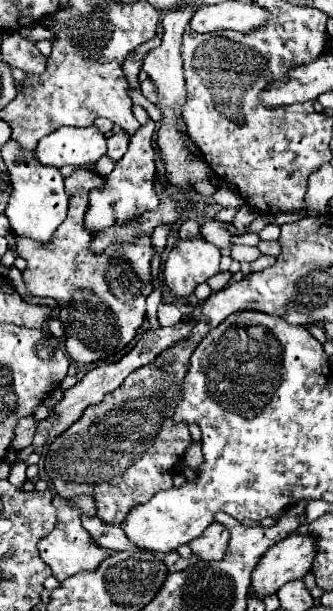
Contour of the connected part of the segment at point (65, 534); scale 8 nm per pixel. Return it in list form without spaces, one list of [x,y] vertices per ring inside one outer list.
[[[56,495],[52,499],[52,504],[57,508],[57,524],[55,524],[55,528],[53,528],[47,536],[43,536],[43,538],[39,540],[39,554],[41,554],[41,560],[53,570],[53,576],[55,576],[59,582],[71,578],[71,576],[77,574],[77,572],[95,570],[109,554],[113,554],[113,550],[105,550],[105,548],[101,548],[101,546],[91,544],[91,534],[81,526],[80,517],[83,512],[89,512],[90,514],[96,513],[93,496],[83,495],[65,499],[59,498],[59,495]]]

